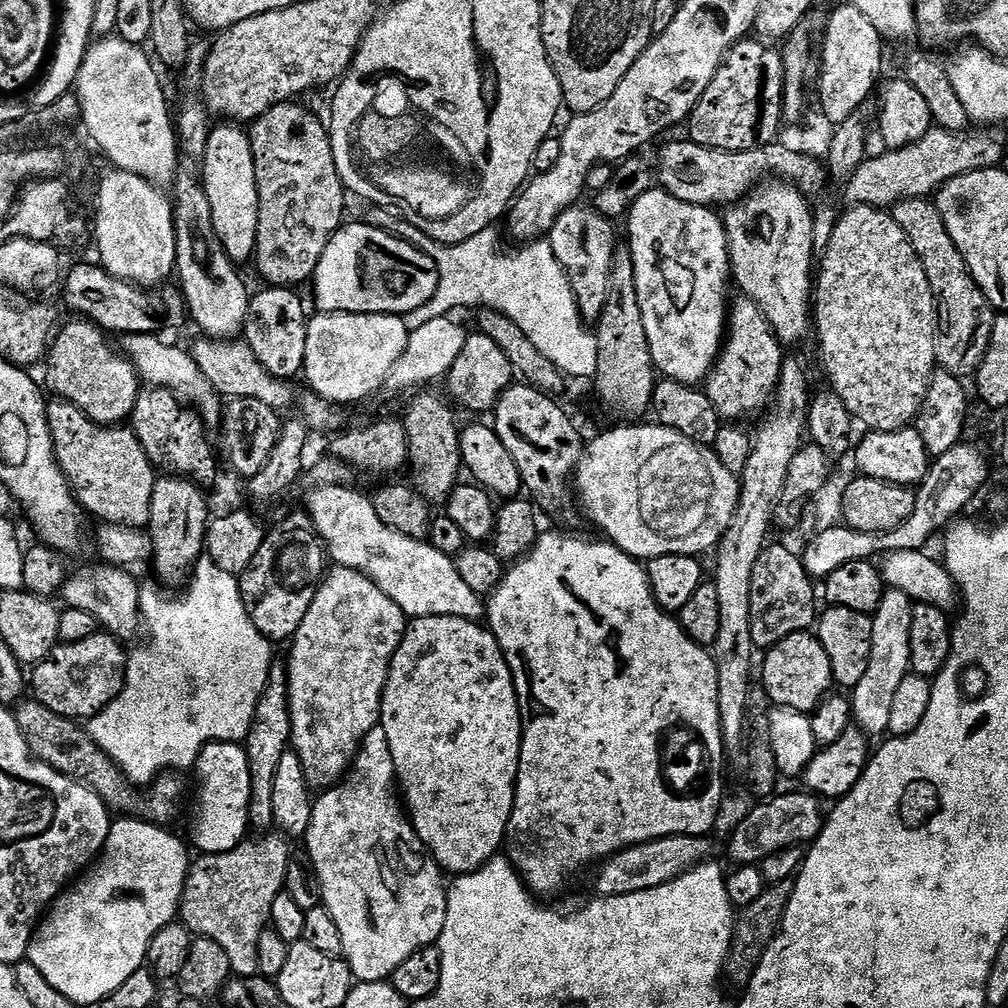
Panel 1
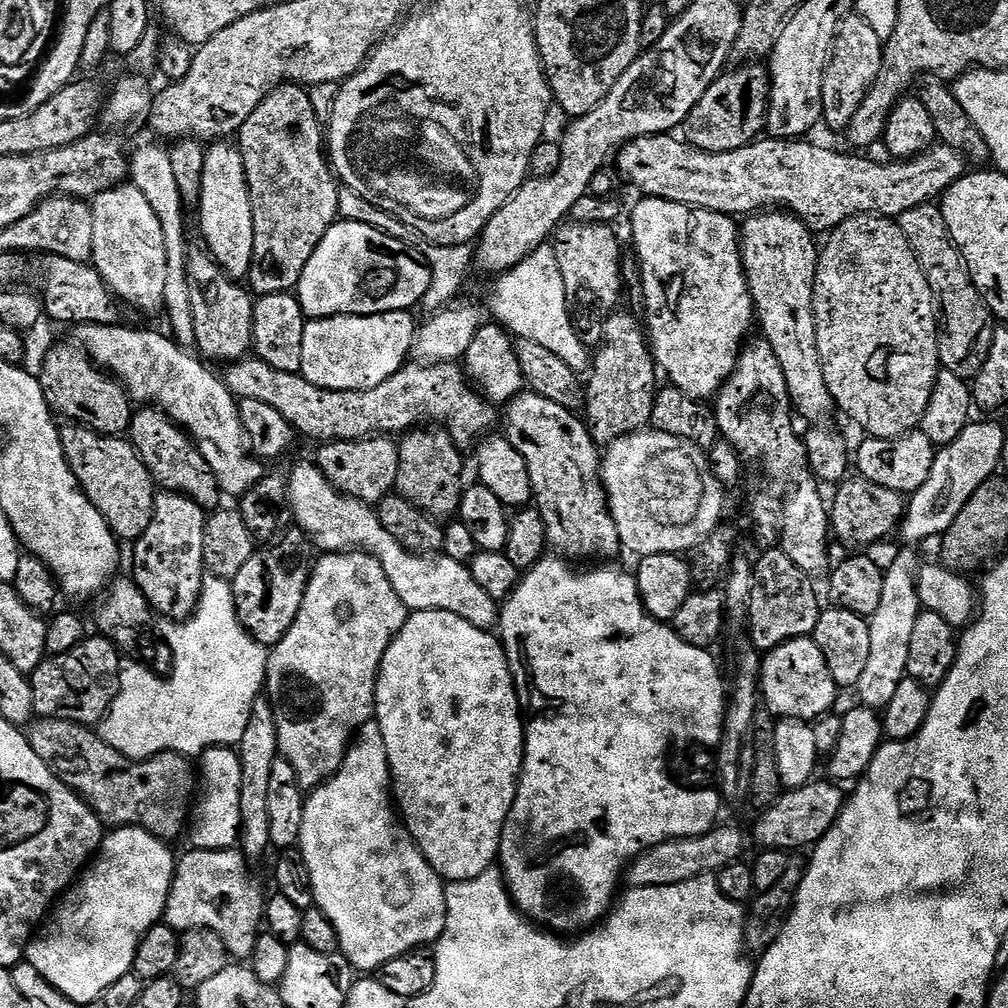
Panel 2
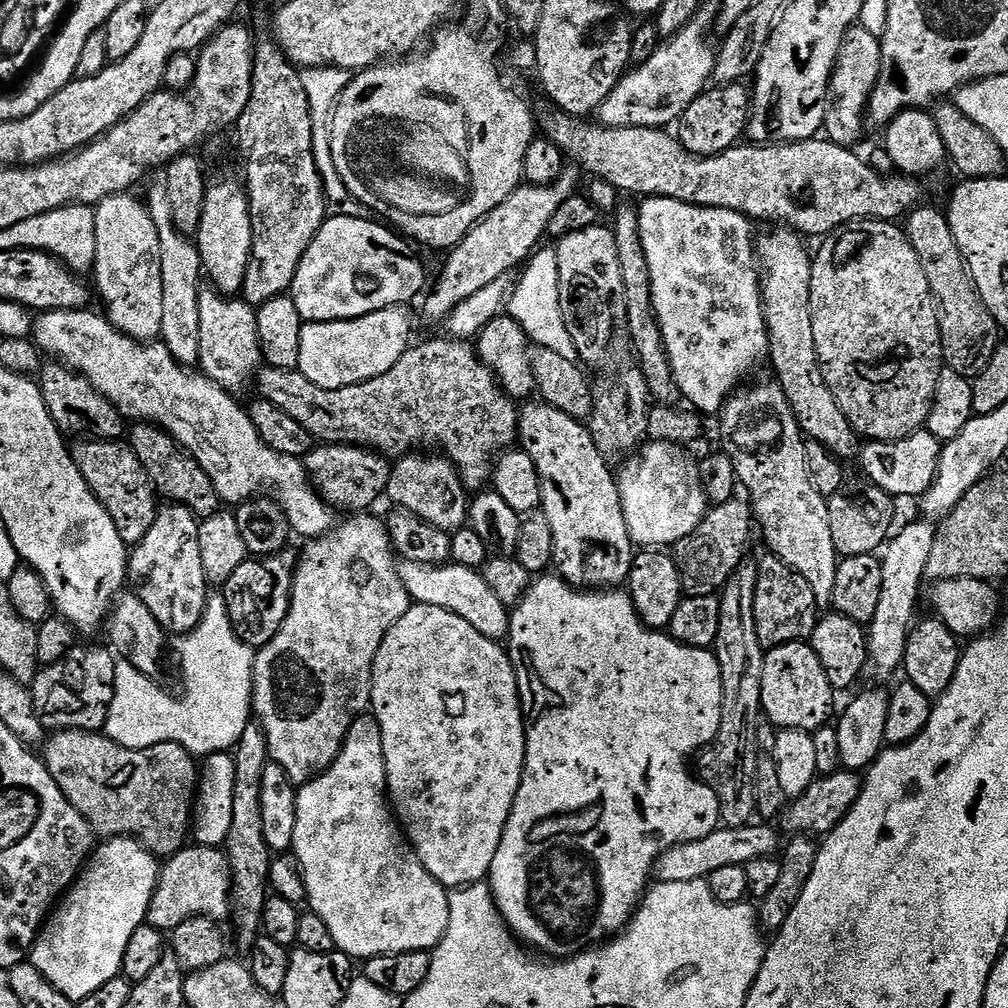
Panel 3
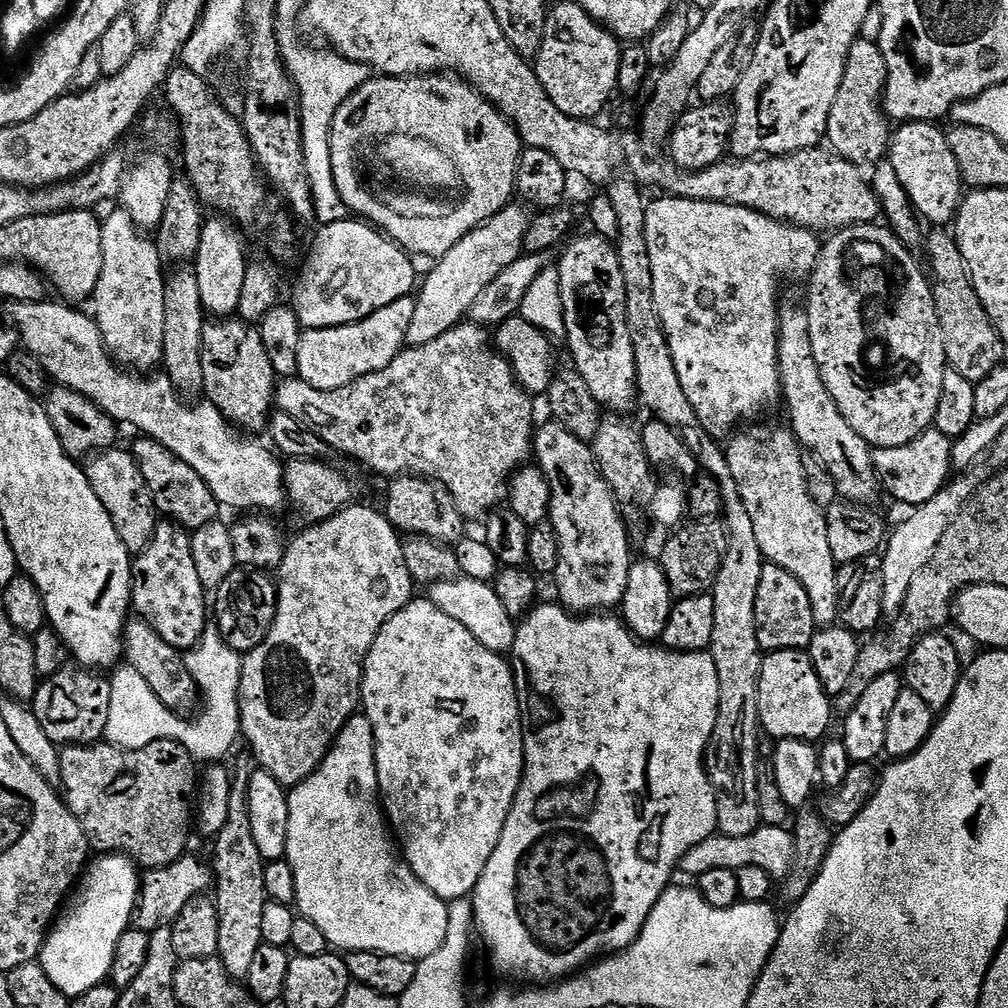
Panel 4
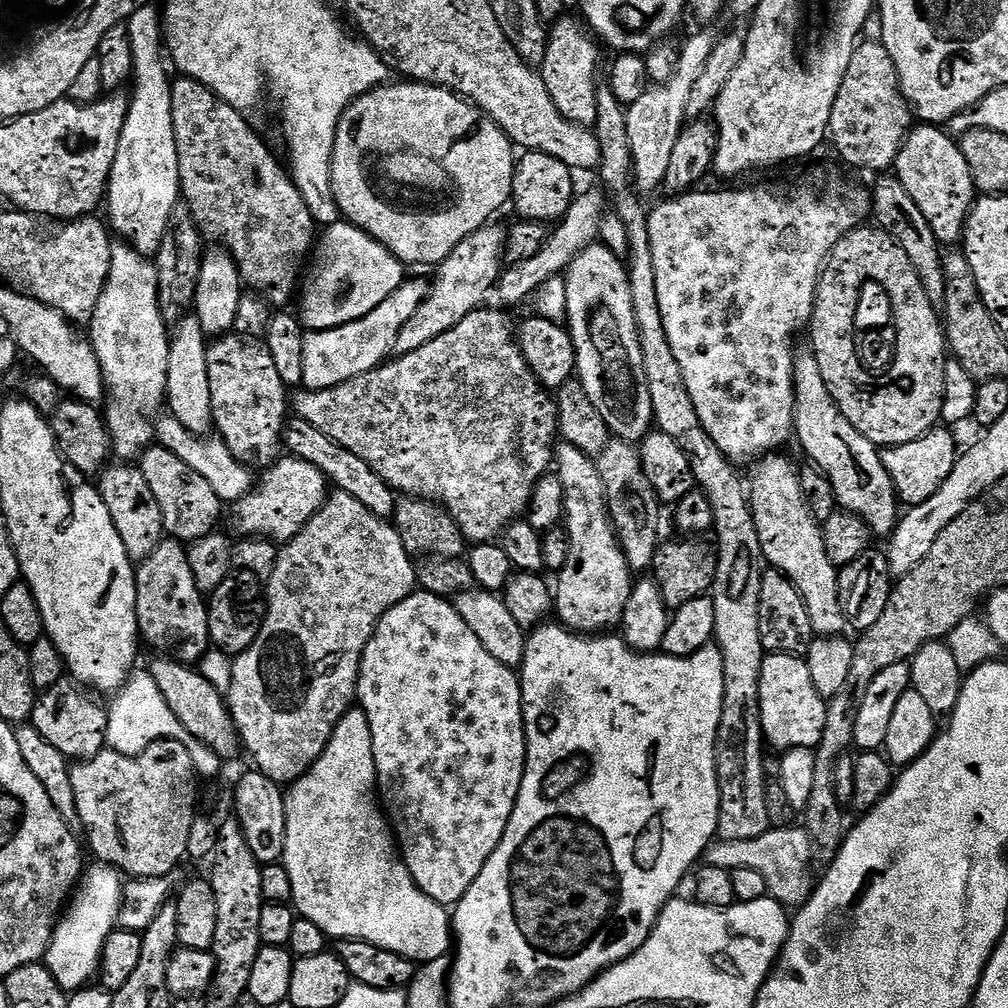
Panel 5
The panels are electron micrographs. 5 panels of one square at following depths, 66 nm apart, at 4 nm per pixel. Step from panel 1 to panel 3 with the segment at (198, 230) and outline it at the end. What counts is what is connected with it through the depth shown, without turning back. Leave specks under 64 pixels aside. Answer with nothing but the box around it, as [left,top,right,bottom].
[198,286,264,394]

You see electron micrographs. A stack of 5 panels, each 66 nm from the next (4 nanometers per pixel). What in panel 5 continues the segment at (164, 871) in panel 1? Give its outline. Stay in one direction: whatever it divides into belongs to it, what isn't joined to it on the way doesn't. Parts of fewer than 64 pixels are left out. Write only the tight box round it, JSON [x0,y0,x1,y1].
[46,866,125,994]

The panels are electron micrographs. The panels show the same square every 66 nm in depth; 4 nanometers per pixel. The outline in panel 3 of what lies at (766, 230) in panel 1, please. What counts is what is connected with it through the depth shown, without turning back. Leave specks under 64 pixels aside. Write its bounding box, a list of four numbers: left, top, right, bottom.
[758,226,858,458]

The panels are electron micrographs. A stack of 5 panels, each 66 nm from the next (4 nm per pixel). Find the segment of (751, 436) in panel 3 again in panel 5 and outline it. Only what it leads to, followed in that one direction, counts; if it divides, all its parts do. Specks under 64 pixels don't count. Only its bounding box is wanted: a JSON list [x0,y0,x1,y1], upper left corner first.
[747,454,849,636]

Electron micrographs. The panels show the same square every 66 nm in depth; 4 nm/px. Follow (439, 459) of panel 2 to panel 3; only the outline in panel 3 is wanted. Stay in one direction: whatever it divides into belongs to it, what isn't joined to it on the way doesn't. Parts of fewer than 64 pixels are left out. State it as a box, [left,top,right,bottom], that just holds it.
[386,454,469,534]

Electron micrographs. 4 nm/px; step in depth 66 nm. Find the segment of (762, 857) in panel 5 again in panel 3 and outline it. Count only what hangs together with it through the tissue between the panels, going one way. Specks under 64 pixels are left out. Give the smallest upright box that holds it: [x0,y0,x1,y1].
[655,822,778,884]

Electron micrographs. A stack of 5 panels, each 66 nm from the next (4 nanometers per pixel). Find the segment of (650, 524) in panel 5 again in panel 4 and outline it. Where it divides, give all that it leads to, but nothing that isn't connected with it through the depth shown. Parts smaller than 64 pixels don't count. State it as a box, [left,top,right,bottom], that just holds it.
[590,418,654,537]

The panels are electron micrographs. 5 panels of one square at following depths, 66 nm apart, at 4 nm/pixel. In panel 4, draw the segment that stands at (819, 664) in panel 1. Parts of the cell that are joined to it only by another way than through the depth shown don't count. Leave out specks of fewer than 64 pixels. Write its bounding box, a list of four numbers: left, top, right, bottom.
[758,648,834,742]

